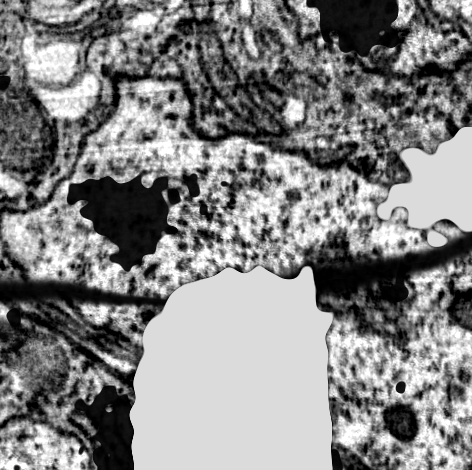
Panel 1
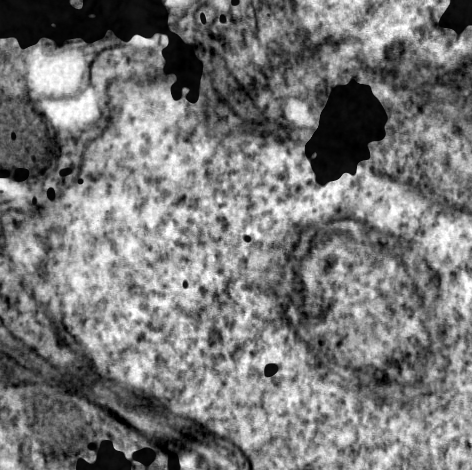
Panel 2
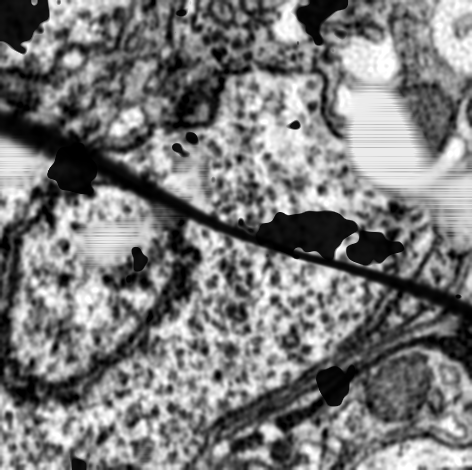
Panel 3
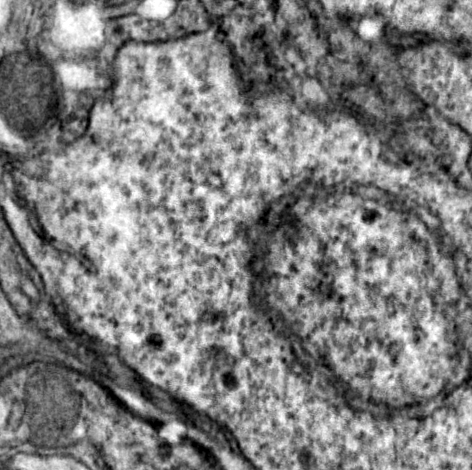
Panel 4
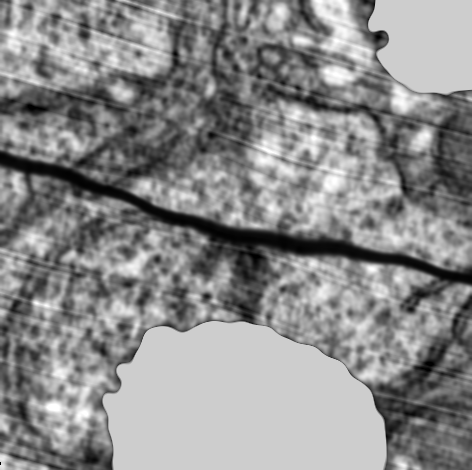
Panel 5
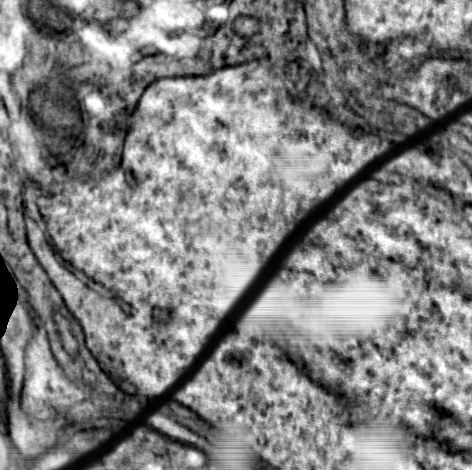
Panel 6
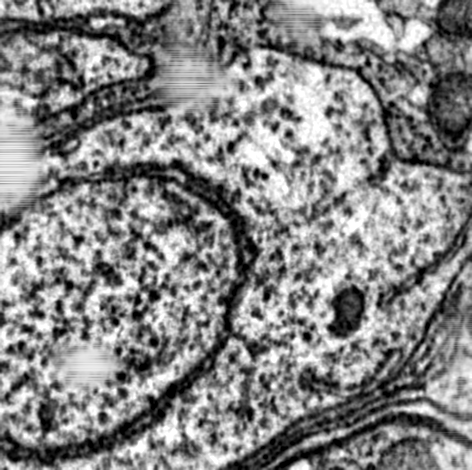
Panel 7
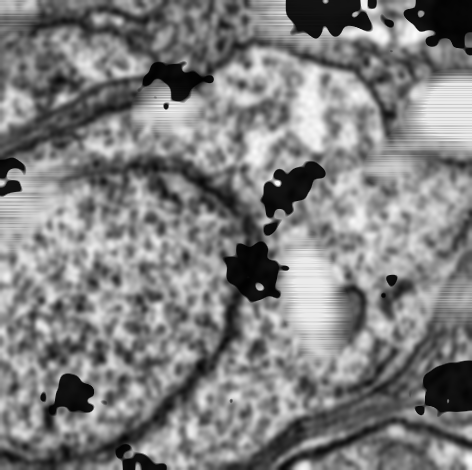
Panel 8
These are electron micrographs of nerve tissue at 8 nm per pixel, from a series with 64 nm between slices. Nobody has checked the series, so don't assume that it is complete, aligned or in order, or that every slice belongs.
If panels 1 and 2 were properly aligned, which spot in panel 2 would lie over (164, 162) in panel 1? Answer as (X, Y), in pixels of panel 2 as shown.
(169, 169)

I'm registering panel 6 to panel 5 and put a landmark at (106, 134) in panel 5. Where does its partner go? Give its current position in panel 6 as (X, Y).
(421, 102)

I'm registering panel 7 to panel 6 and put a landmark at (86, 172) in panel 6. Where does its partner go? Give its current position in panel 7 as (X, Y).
(427, 165)

